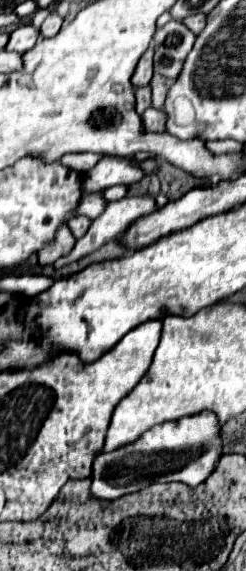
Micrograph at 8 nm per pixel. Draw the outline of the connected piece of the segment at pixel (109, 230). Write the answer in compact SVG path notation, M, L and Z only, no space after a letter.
M125 196L117 202L109 202L103 214L91 222L87 234L75 242L75 246L67 254L67 264L95 252L105 242L123 234L123 230L129 228L129 224L135 222L139 216L151 214L153 210L155 200L151 196Z

